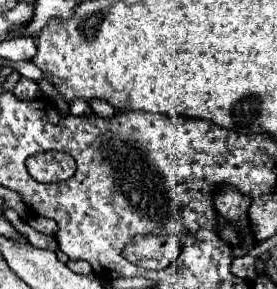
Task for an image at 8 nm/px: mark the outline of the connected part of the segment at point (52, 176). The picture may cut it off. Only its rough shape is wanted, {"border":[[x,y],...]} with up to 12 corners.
{"border":[[41,152],[27,160],[37,182],[61,182],[75,174],[63,152]]}

